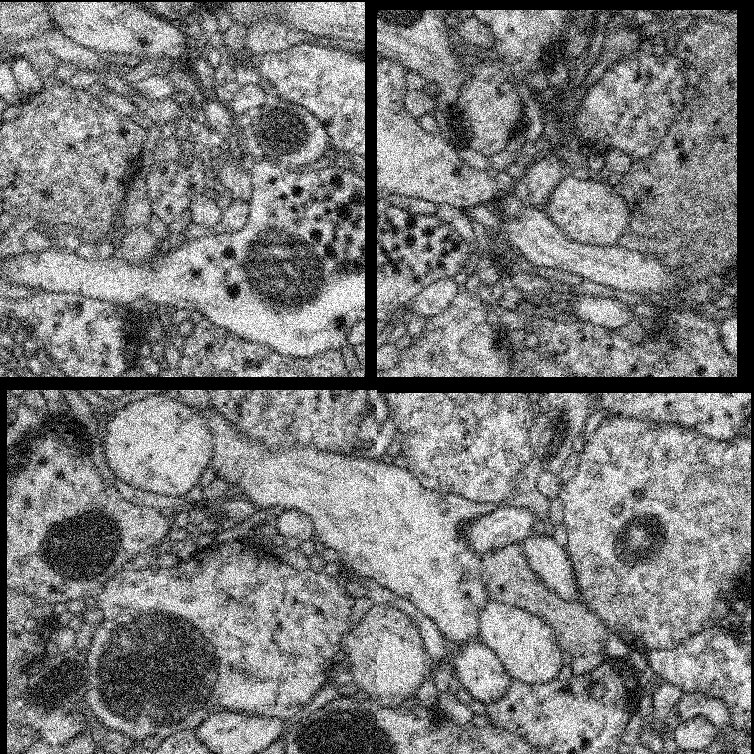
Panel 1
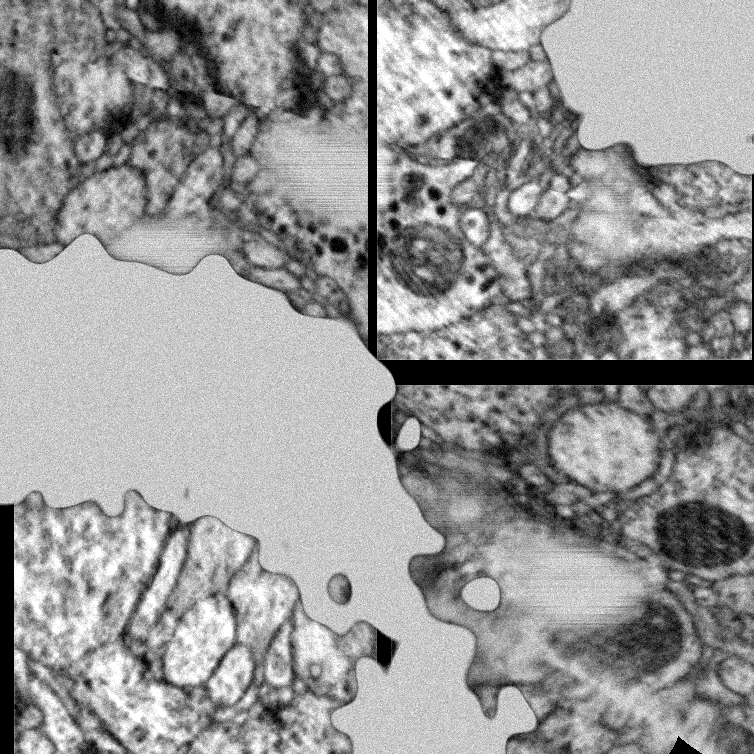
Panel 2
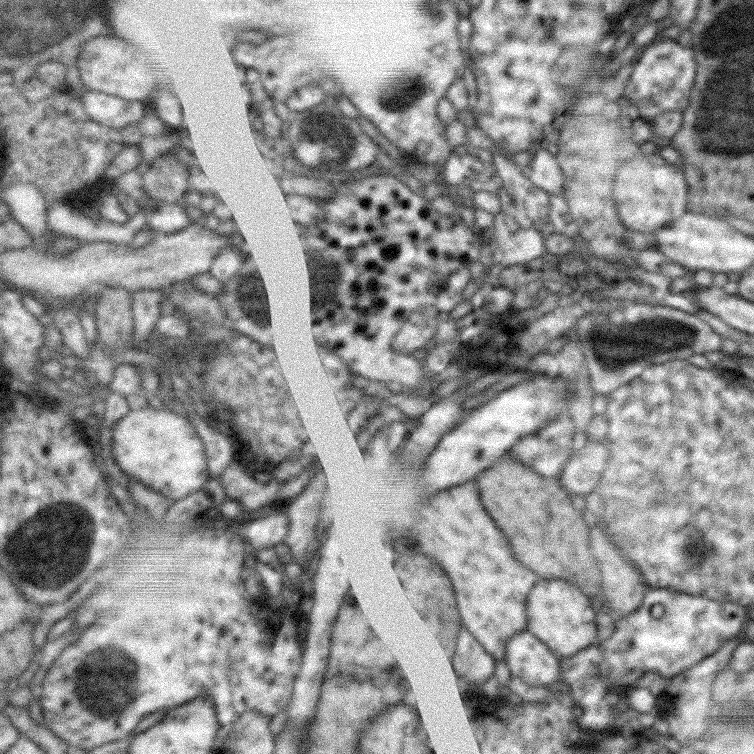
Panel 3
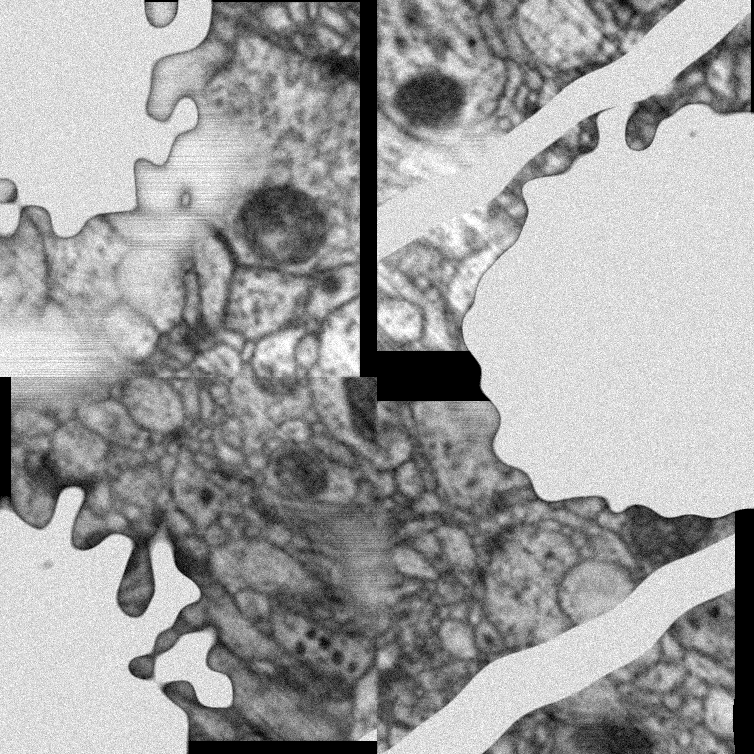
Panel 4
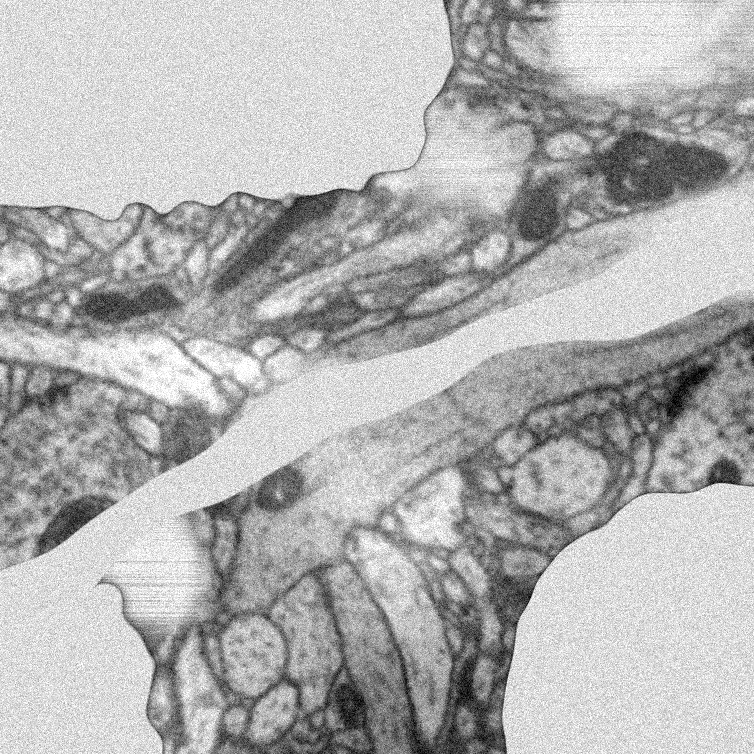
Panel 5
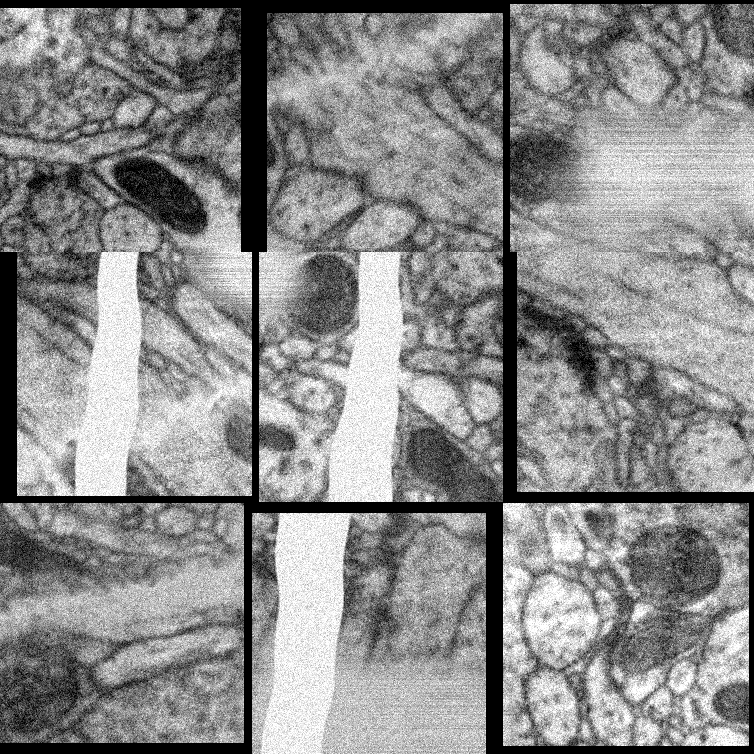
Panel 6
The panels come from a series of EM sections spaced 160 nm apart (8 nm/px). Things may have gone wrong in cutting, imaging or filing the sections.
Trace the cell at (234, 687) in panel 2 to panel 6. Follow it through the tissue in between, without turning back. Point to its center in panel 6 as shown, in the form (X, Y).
(555, 710)

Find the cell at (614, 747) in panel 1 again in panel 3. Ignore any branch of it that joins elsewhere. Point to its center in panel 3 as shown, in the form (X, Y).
(692, 630)

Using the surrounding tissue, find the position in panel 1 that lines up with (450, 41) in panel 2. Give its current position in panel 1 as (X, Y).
(335, 30)

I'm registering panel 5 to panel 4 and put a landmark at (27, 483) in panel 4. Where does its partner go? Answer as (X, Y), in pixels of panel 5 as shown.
(724, 128)

